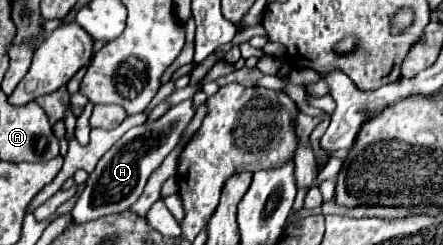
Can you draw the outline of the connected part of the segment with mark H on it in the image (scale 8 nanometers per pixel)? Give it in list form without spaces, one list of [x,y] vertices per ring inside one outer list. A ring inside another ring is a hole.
[[[191,99],[171,107],[161,119],[157,119],[155,123],[149,125],[141,125],[141,127],[133,127],[129,133],[125,133],[101,159],[99,165],[95,167],[95,171],[89,175],[87,187],[83,191],[83,195],[79,197],[79,201],[73,207],[73,223],[87,223],[93,219],[99,219],[103,215],[111,215],[111,213],[121,213],[125,209],[129,209],[139,195],[143,193],[143,187],[149,179],[149,175],[163,163],[163,159],[175,149],[175,145],[179,143],[179,137],[183,133],[183,129],[187,127],[187,123],[193,117],[193,109],[191,109]]]

